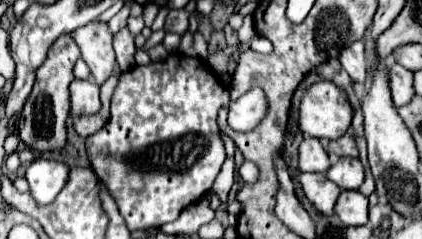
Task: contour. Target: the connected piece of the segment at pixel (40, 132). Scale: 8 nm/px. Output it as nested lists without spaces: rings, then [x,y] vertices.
[[[64,34],[52,44],[46,62],[38,68],[34,88],[32,88],[32,92],[22,108],[22,116],[18,120],[20,140],[28,148],[46,152],[46,150],[58,150],[66,144],[66,118],[70,114],[68,86],[74,80],[72,68],[78,58],[80,58],[80,50],[76,46],[76,42],[70,38],[70,34]]]

